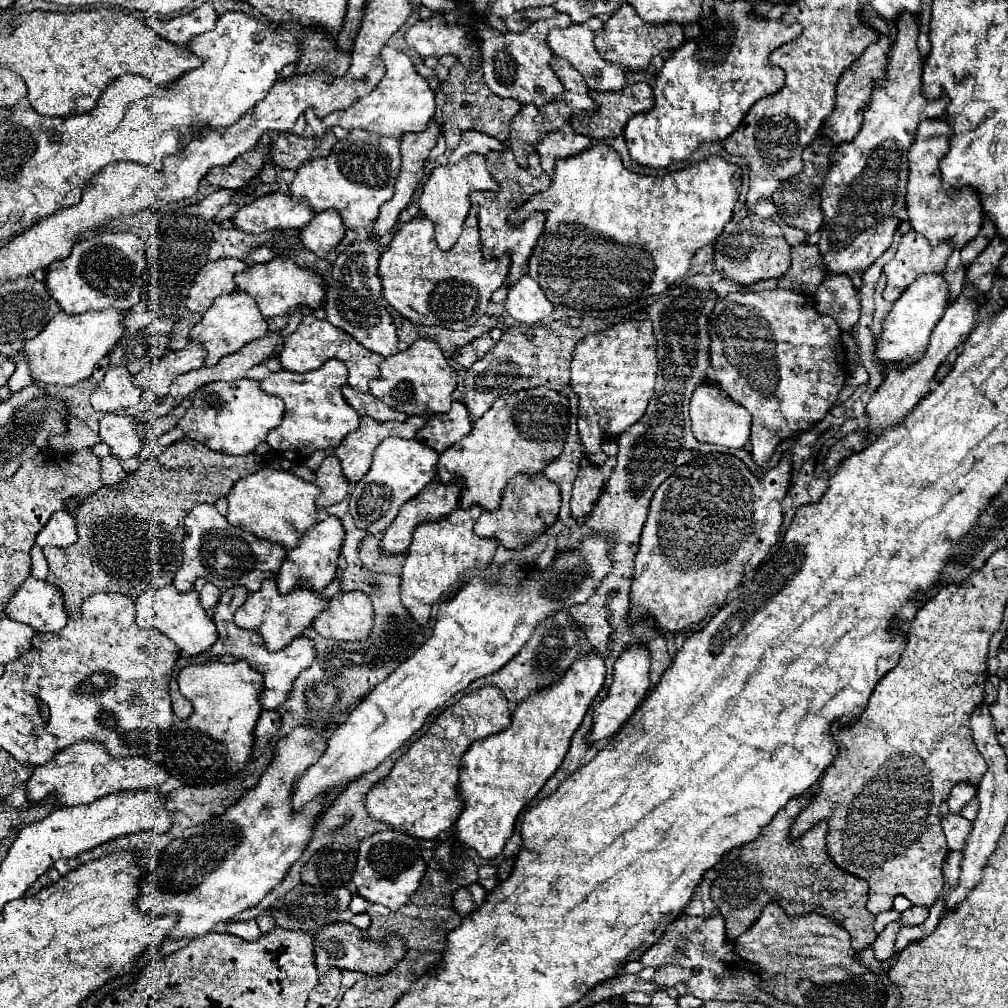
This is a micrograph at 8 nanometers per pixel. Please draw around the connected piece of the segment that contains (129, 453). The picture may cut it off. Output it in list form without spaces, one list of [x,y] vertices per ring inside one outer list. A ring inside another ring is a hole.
[[[107,413],[99,421],[99,435],[111,447],[115,459],[129,459],[143,449],[143,439],[137,435],[137,425],[131,417]]]

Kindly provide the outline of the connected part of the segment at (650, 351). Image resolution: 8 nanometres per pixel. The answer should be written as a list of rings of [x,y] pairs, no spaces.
[[[623,321],[605,331],[591,333],[577,343],[571,363],[571,387],[579,395],[579,435],[581,435],[583,451],[593,463],[599,465],[601,461],[605,461],[605,453],[601,449],[605,439],[619,437],[619,433],[623,433],[627,427],[631,427],[643,417],[647,403],[653,395],[655,377],[657,377],[655,351],[657,351],[657,339],[653,335],[651,321]]]

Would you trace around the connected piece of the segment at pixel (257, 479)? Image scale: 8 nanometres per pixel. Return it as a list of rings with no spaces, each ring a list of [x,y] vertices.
[[[265,467],[255,475],[249,475],[235,483],[227,497],[227,521],[233,527],[241,527],[259,539],[267,539],[271,543],[279,543],[285,549],[293,549],[299,543],[299,537],[317,521],[315,501],[319,493],[321,489],[317,489],[315,483],[303,481],[289,471]]]

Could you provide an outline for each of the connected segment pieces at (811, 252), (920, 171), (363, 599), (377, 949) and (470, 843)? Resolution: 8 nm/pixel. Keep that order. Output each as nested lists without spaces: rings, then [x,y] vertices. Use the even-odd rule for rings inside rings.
[[[799,243],[797,247],[791,247],[791,267],[781,277],[777,287],[813,295],[823,279],[825,279],[825,267],[817,251],[817,245]]]
[[[929,119],[919,125],[917,139],[909,147],[907,161],[909,161],[909,183],[905,193],[905,207],[909,215],[911,227],[927,237],[927,241],[935,247],[943,241],[947,241],[953,249],[963,249],[981,229],[983,223],[983,211],[979,195],[969,189],[943,189],[941,185],[941,173],[939,173],[939,161],[949,151],[949,137],[953,129],[943,119]]]
[[[347,591],[329,599],[329,609],[317,615],[313,629],[321,637],[339,641],[361,641],[373,625],[373,607],[365,593]]]
[[[335,921],[315,931],[313,935],[313,951],[315,951],[315,965],[319,975],[325,975],[327,969],[349,969],[349,971],[361,971],[369,977],[381,977],[381,973],[389,973],[397,961],[405,957],[405,941],[397,935],[385,937],[385,941],[369,941],[365,937],[365,931],[357,929],[349,921]]]
[[[583,653],[547,693],[533,693],[533,697],[521,701],[505,731],[479,739],[467,749],[461,759],[459,777],[465,809],[455,825],[459,847],[471,847],[483,859],[493,859],[503,851],[521,809],[563,763],[569,741],[603,687],[603,681],[605,663],[601,653]]]

